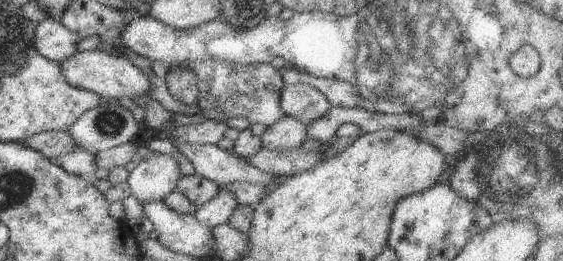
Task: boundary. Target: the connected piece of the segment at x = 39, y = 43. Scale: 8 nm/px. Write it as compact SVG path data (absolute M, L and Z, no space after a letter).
M54 17L46 18L35 27L33 46L43 58L62 63L78 51L79 42L79 34L73 34Z

